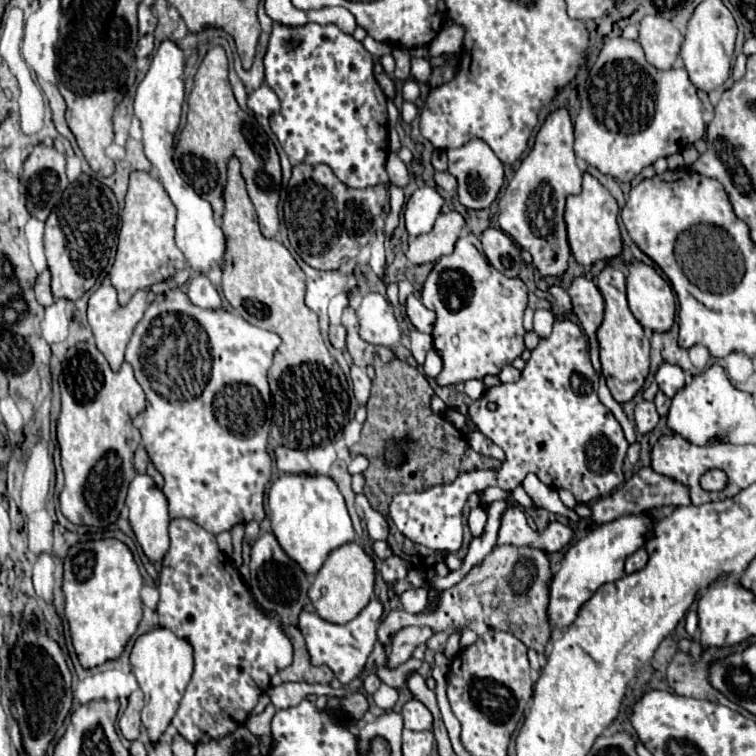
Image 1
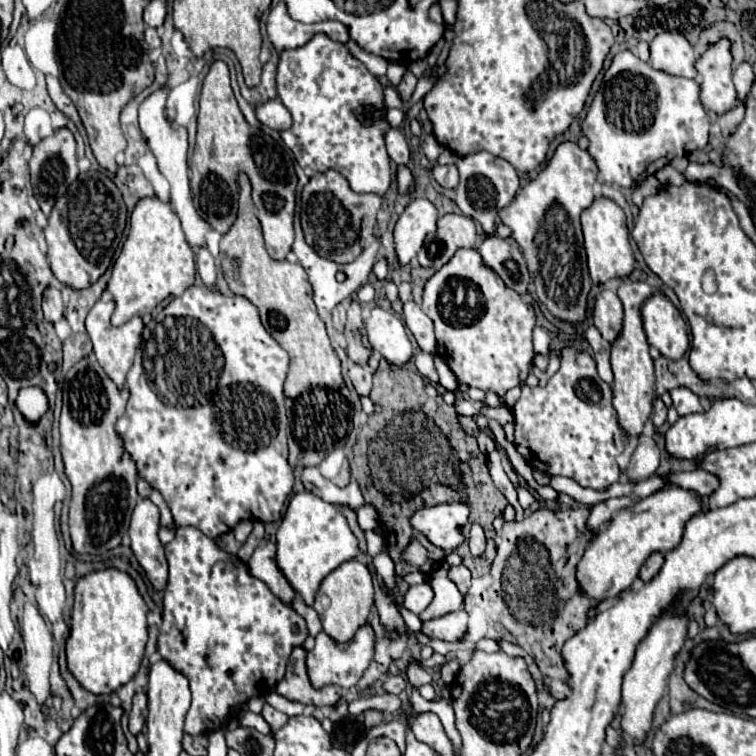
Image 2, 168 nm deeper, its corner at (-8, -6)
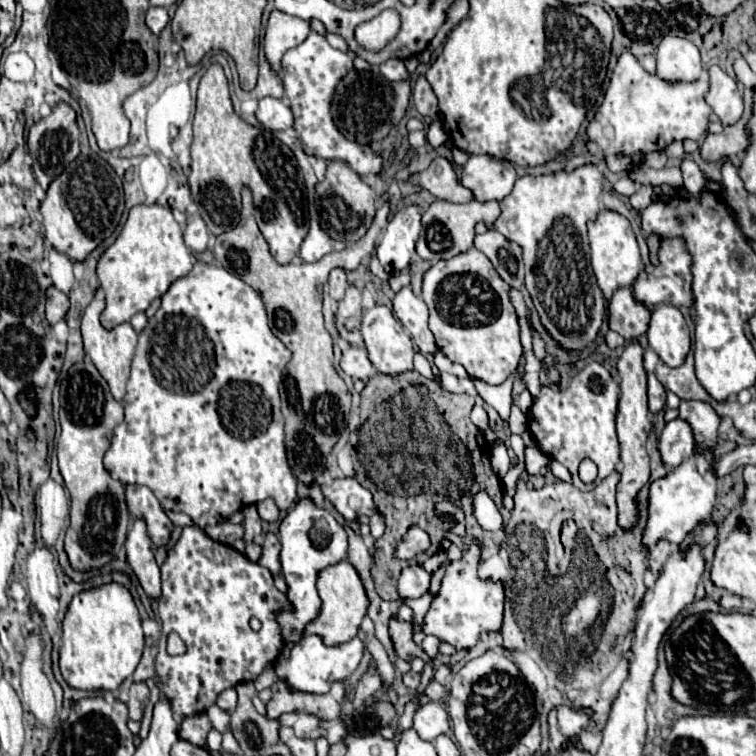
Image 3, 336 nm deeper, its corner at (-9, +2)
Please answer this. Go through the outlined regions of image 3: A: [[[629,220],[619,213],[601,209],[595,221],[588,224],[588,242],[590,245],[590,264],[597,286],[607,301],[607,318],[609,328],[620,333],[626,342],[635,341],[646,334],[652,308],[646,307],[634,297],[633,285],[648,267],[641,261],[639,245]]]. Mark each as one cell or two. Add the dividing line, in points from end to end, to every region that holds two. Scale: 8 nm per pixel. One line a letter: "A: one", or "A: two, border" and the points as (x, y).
A: two, border (631, 288), (618, 288), (607, 301)

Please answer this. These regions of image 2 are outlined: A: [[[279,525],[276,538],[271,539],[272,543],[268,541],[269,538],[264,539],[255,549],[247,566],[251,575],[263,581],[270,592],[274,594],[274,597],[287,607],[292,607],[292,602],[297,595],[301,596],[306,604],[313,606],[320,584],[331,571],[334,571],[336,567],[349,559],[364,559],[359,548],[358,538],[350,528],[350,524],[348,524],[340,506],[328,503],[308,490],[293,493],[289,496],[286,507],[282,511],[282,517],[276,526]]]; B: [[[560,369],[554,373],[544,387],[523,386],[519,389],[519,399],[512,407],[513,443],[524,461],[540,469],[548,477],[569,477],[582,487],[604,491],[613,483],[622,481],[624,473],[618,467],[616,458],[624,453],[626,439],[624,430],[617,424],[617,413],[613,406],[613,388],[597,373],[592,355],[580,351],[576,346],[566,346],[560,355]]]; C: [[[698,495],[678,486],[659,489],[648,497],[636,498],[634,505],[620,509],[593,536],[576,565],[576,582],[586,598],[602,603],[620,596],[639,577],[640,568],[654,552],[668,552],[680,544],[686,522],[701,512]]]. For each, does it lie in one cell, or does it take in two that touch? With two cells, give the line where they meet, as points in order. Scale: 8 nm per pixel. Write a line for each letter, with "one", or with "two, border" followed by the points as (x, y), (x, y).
A: two, border (275, 540), (275, 563), (297, 594)
B: one
C: one

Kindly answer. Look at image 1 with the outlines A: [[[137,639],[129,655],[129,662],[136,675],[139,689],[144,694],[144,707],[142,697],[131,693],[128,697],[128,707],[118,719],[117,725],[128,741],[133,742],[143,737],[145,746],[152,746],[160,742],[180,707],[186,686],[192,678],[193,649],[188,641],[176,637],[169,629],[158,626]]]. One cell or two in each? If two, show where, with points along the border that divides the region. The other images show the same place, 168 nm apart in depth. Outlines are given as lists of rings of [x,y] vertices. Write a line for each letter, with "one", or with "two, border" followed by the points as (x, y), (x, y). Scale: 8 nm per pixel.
A: two, border (142, 707), (140, 709), (140, 722), (143, 736)

